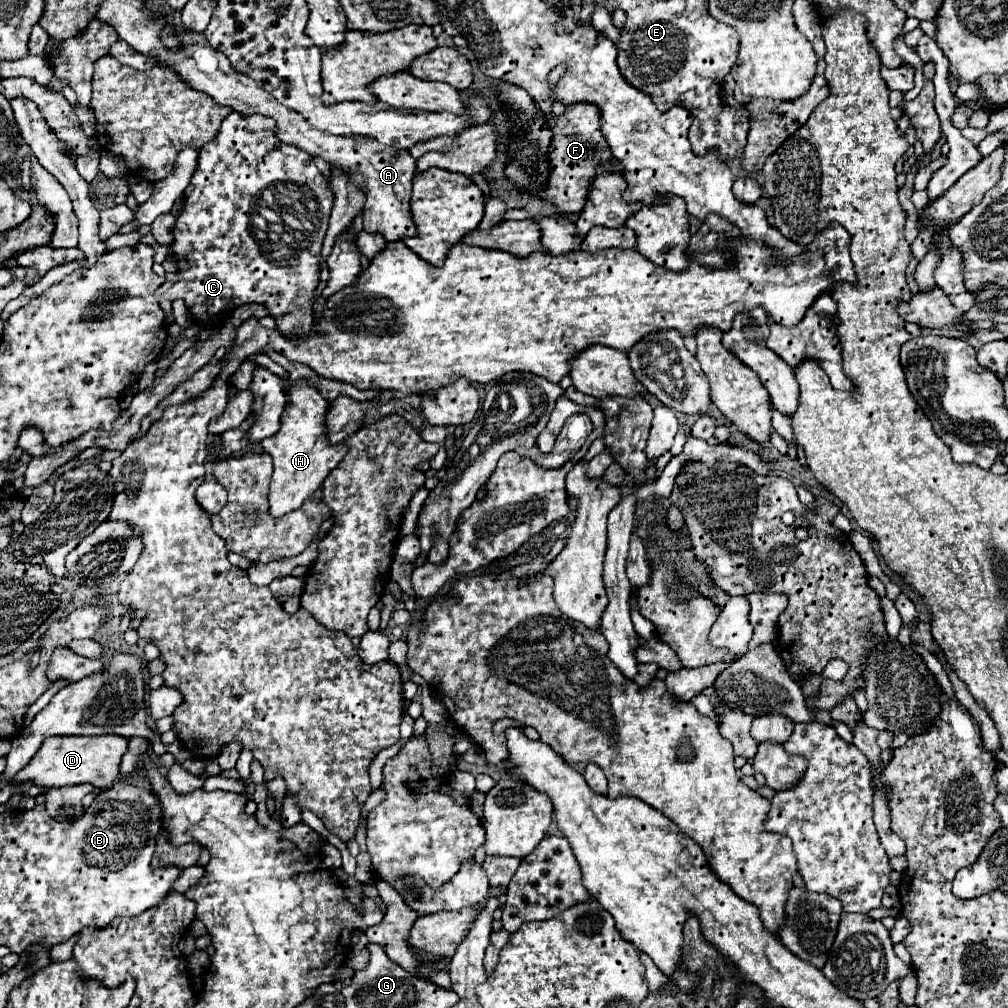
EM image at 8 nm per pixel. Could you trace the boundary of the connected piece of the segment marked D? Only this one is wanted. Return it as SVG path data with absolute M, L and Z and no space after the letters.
M51 736L41 744L33 760L17 772L15 782L33 782L51 788L89 782L95 788L109 788L119 778L119 764L127 746L129 740L123 736Z

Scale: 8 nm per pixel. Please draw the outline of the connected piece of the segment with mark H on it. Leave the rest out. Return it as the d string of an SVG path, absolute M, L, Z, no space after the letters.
M305 380L291 382L289 402L281 416L281 428L277 434L265 438L261 442L263 450L273 458L273 478L269 486L269 514L273 518L283 518L285 514L297 510L305 500L313 498L321 488L327 474L341 462L345 456L345 446L331 446L325 442L325 410L329 404L321 398L321 394L309 386Z

